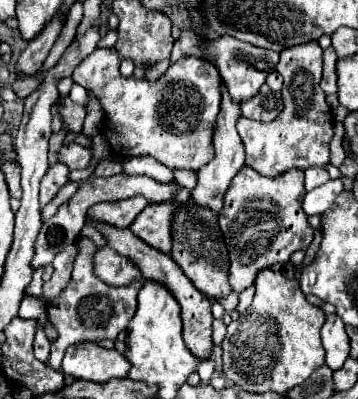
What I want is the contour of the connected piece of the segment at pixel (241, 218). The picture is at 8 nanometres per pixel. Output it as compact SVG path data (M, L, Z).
M243 166L223 196L219 226L229 250L229 284L233 292L243 292L253 284L259 270L273 264L285 264L297 250L307 250L313 240L313 228L301 210L303 172L289 170L277 178L265 178L253 168Z

